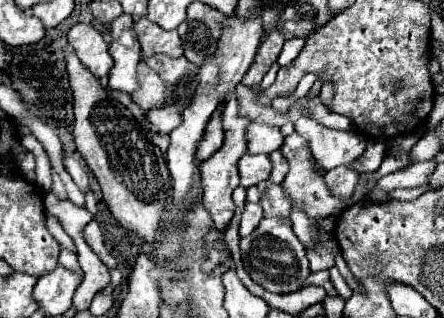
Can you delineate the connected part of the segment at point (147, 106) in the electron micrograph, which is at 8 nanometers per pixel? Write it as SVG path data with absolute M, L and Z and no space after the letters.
M143 60L137 64L137 80L139 80L139 88L131 94L131 100L143 112L163 106L163 82L159 80L159 74L151 70Z

